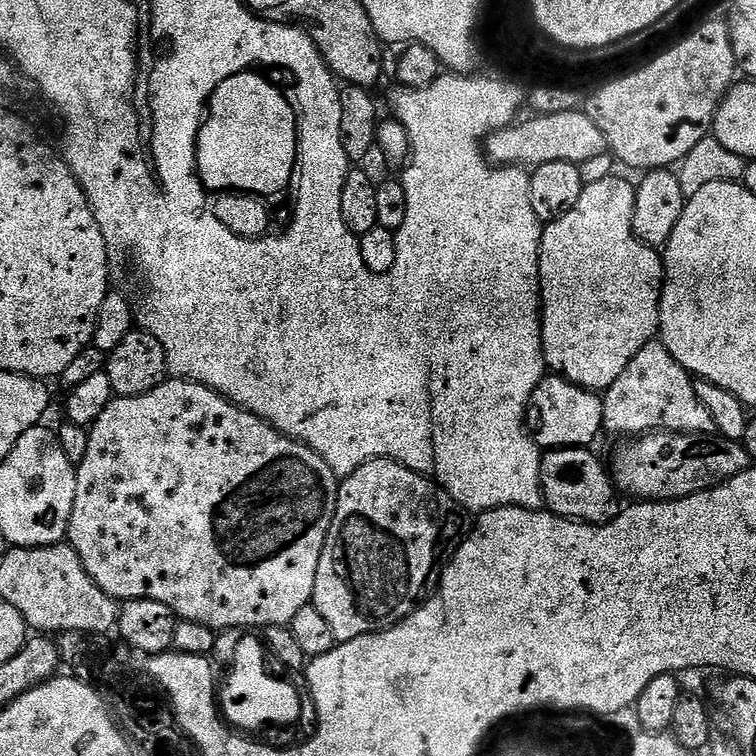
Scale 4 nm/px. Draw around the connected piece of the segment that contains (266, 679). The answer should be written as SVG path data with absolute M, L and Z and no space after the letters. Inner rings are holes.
M244 634L237 653L229 665L229 674L222 682L218 702L225 721L235 729L251 732L264 726L284 726L294 723L302 712L297 690L288 682L278 680L268 672L264 648L254 634Z

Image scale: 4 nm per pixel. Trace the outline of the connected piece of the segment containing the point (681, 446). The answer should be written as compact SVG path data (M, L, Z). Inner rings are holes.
M654 432L639 438L629 439L616 452L612 464L610 460L610 475L613 484L625 497L635 498L640 502L659 502L662 500L681 500L695 492L704 492L707 488L716 488L728 483L739 472L753 467L753 457L749 456L743 443L738 440L727 440L719 434L693 434L691 432Z

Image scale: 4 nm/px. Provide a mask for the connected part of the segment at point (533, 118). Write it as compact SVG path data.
M587 111L545 116L532 114L529 117L529 120L521 119L509 124L507 128L499 128L483 141L485 153L491 163L497 166L535 166L546 162L582 165L590 162L590 158L598 158L598 154L609 151L608 140L588 117Z

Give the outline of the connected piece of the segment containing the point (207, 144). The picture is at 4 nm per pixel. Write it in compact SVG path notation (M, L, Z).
M240 76L236 80L228 80L220 92L216 92L216 100L212 100L212 116L208 116L208 124L204 124L204 136L200 139L200 168L203 179L207 184L212 184L212 188L256 188L256 192L272 192L272 188L282 188L284 180L288 180L288 168L292 168L292 113L288 112L288 105L272 88L264 84L261 80L256 80L251 76Z

